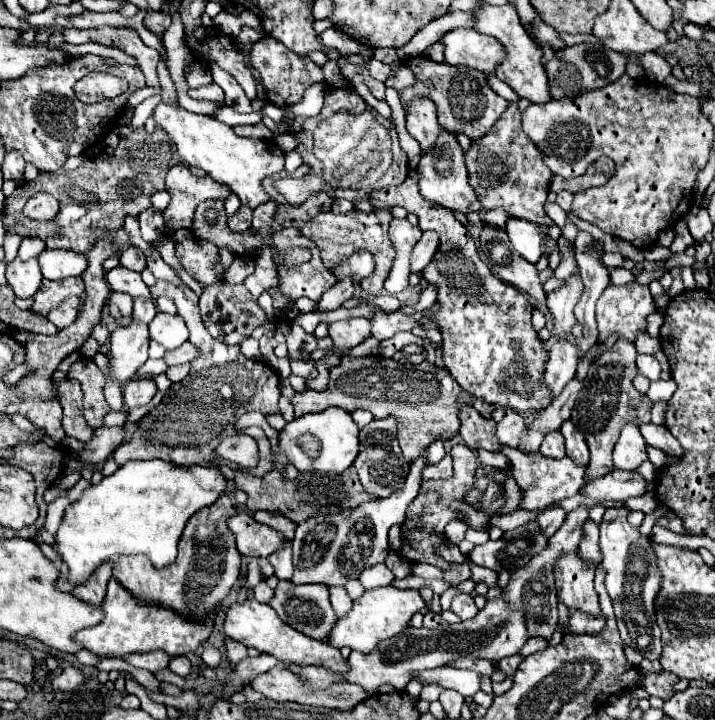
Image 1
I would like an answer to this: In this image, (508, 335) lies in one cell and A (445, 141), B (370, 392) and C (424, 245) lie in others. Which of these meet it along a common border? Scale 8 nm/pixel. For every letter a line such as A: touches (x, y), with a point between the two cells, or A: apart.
A: touches (429, 199)
B: touches (467, 391)
C: touches (437, 248)

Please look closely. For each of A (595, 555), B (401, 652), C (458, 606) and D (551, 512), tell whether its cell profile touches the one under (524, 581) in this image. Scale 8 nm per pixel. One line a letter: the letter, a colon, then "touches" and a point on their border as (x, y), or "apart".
A: touches (582, 535)
B: touches (520, 612)
C: apart
D: touches (560, 527)

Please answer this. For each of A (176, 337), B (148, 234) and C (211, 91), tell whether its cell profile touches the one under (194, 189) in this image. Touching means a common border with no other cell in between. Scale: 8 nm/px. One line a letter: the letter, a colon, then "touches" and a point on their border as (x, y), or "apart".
A: apart
B: touches (164, 219)
C: apart

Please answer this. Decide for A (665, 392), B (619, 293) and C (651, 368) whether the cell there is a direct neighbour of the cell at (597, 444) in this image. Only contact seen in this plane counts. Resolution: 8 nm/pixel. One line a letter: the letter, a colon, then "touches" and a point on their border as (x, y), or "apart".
A: touches (648, 398)
B: touches (626, 340)
C: touches (635, 363)

